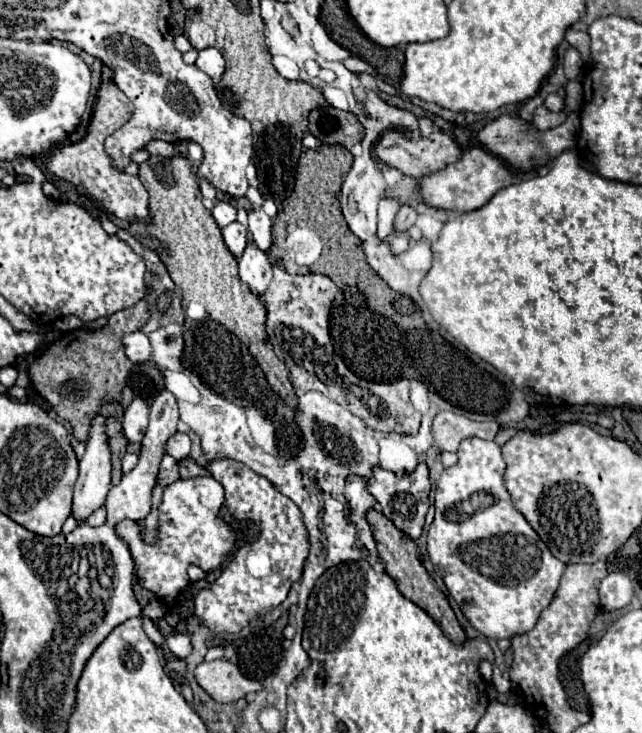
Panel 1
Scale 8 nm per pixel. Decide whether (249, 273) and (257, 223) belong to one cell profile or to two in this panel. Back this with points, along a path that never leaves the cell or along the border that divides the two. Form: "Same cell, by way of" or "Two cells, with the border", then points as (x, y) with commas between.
Two cells, with the border (250, 239), (254, 240), (256, 242), (256, 245), (258, 245), (260, 249), (263, 249), (265, 252), (268, 253)

